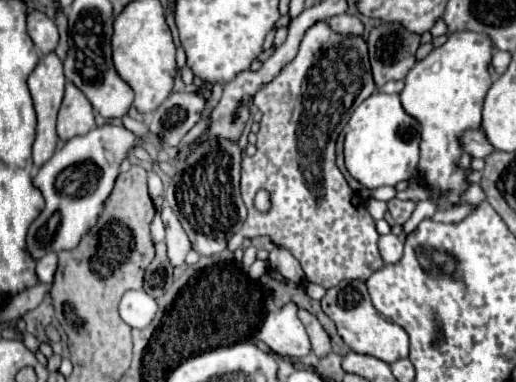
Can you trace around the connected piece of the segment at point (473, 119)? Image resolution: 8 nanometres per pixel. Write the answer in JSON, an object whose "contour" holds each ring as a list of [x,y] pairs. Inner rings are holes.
{"contour":[[[455,31],[449,33],[447,41],[433,49],[423,61],[419,61],[405,77],[405,89],[401,91],[403,109],[421,121],[421,161],[419,175],[431,191],[447,191],[439,197],[437,203],[441,209],[453,207],[463,189],[467,187],[467,173],[457,167],[461,157],[461,147],[457,145],[457,133],[465,129],[481,127],[481,109],[485,93],[493,83],[489,65],[491,65],[493,43],[485,33],[473,31]]]}

